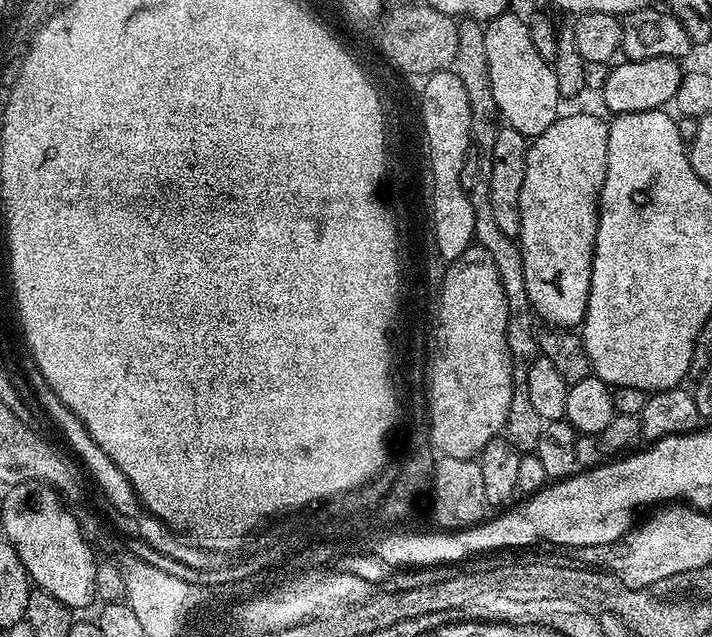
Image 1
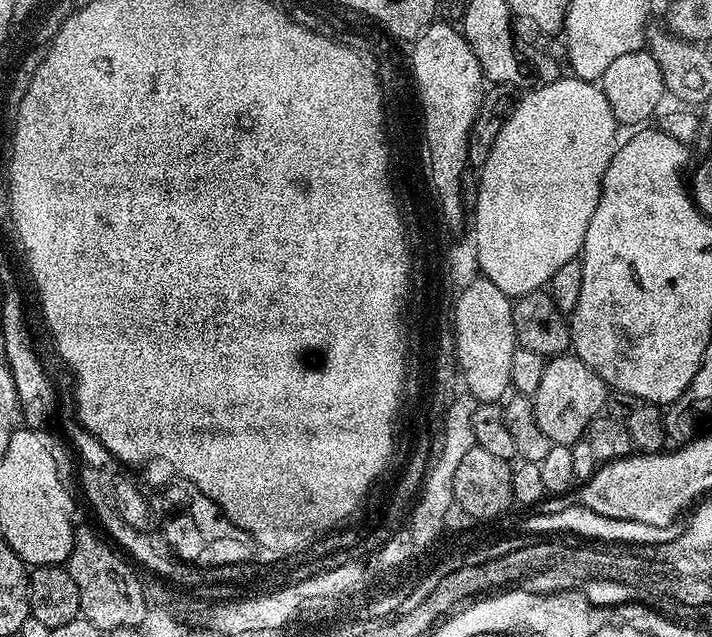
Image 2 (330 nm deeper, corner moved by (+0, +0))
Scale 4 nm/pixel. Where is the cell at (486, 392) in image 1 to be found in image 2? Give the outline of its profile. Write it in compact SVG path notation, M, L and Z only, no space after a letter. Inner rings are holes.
M483 278L474 279L468 286L459 289L455 298L455 307L452 310L452 330L455 332L456 366L462 373L462 382L464 378L466 392L478 402L499 401L509 391L510 365L518 347L512 306L513 301L505 292L498 290L494 282Z

